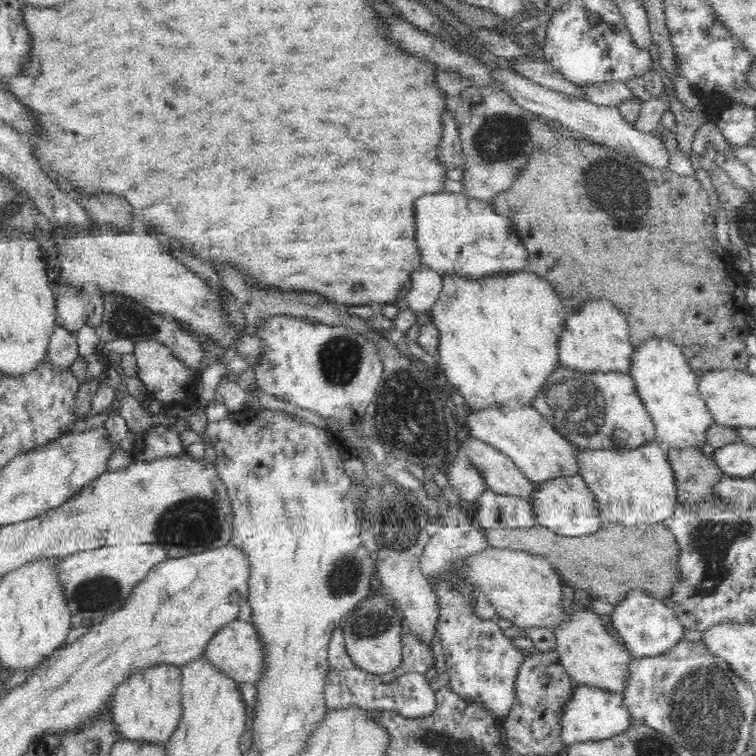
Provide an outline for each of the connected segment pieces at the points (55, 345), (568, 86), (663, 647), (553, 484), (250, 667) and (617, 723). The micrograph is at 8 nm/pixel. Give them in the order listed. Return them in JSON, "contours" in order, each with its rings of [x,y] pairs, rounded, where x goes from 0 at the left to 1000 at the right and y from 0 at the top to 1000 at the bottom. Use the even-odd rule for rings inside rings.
{"contours":[[[[74,430],[71,439],[67,439],[62,472],[77,488],[97,484],[95,481],[106,475],[102,439],[82,430]]],[[[687,78],[677,81],[680,94],[718,116],[725,116],[737,122],[743,122],[750,127],[762,131],[775,131],[776,120],[771,119],[769,112],[759,111],[743,102],[721,79]]],[[[847,779],[833,780],[824,796],[815,799],[808,813],[813,833],[841,872],[880,866],[894,856],[907,839],[907,829],[877,792],[870,792]]],[[[770,628],[722,635],[709,642],[709,653],[701,665],[709,676],[709,687],[714,696],[721,696],[741,709],[778,709],[802,698],[804,688],[799,690],[791,660]]],[[[312,819],[296,831],[291,831],[267,866],[272,868],[272,872],[278,872],[286,882],[291,882],[294,889],[303,893],[315,905],[327,902],[339,910],[351,899],[352,856],[347,852],[344,835],[333,821]]],[[[776,906],[761,910],[759,921],[749,931],[743,950],[743,978],[750,985],[807,979],[812,974],[831,968],[840,958],[831,935],[825,931],[825,919],[812,918],[802,913]]]]}

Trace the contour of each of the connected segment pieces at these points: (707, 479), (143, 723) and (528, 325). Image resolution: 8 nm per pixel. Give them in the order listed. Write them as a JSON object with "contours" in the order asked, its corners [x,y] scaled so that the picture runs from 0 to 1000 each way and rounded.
{"contours":[[[[918,593],[882,595],[882,599],[894,628],[897,664],[911,667],[913,675],[942,665],[948,657],[944,646],[958,630],[942,603]]],[[[209,877],[177,885],[151,913],[146,930],[159,976],[220,984],[241,947],[241,905],[241,882],[234,878]]],[[[697,357],[683,360],[679,364],[648,365],[646,369],[622,370],[608,368],[607,365],[587,365],[587,381],[581,389],[577,402],[569,410],[571,414],[571,425],[579,430],[582,435],[582,459],[577,470],[578,479],[589,495],[595,508],[601,509],[607,521],[614,526],[615,533],[623,542],[643,542],[643,540],[667,540],[698,537],[717,521],[726,508],[726,500],[741,487],[741,475],[738,464],[743,439],[749,437],[749,423],[753,418],[751,409],[743,402],[742,393],[731,382],[731,378],[710,362],[701,361]]]]}

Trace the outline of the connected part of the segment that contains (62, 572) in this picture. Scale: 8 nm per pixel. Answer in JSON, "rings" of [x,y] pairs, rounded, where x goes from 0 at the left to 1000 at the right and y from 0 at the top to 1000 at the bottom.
{"rings":[[[169,720],[124,725],[116,729],[90,734],[78,746],[78,762],[86,775],[87,794],[94,812],[122,812],[127,810],[143,813],[160,807],[172,791],[177,778],[193,766],[193,762],[214,743],[224,741],[225,733],[212,720]]]}

